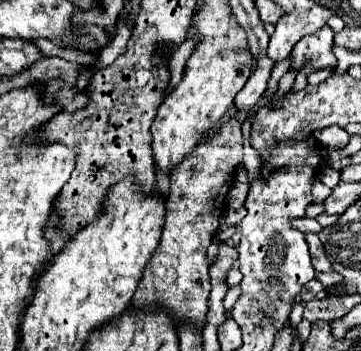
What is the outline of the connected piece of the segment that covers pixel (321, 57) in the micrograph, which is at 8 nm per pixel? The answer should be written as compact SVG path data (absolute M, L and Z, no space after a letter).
M325 25L323 29L319 29L319 33L307 35L303 37L303 41L299 41L295 45L295 49L291 51L293 63L291 69L303 73L303 75L311 75L317 69L323 67L331 67L337 63L331 47L333 47L333 31L329 25Z

